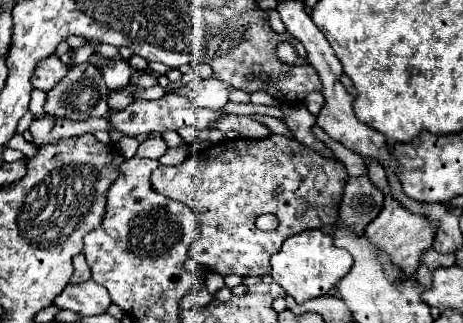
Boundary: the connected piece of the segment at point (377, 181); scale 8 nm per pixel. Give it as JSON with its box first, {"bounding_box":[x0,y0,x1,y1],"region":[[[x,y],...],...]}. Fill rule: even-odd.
{"bounding_box":[364,159,436,277],"region":[[[364,159],[370,173],[368,177],[372,179],[372,183],[384,193],[386,201],[384,201],[384,211],[380,211],[380,215],[366,227],[364,231],[364,237],[373,243],[377,250],[383,251],[388,254],[388,259],[394,267],[398,267],[398,271],[402,271],[404,277],[410,277],[416,273],[418,269],[418,261],[420,261],[420,253],[426,251],[430,245],[432,245],[432,239],[434,239],[434,231],[436,227],[432,227],[432,223],[420,215],[414,215],[410,211],[406,211],[392,195],[390,195],[390,187],[386,183],[386,173],[384,169],[380,167],[378,161],[372,161],[372,159]]]}

